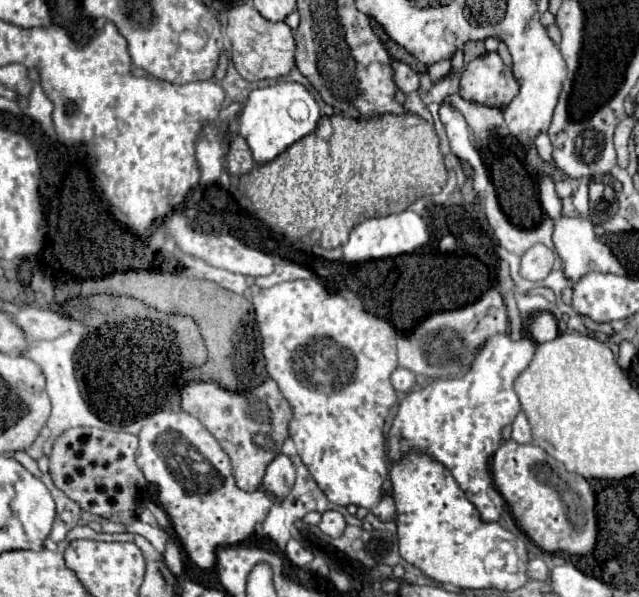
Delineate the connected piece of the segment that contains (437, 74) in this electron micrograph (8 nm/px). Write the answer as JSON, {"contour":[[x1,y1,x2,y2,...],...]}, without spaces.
{"contour":[[451,59,442,60,437,62,436,64,432,64,430,68,428,68,428,74,430,74,430,78,434,80,434,83,438,83,445,76,449,74,451,70]]}

